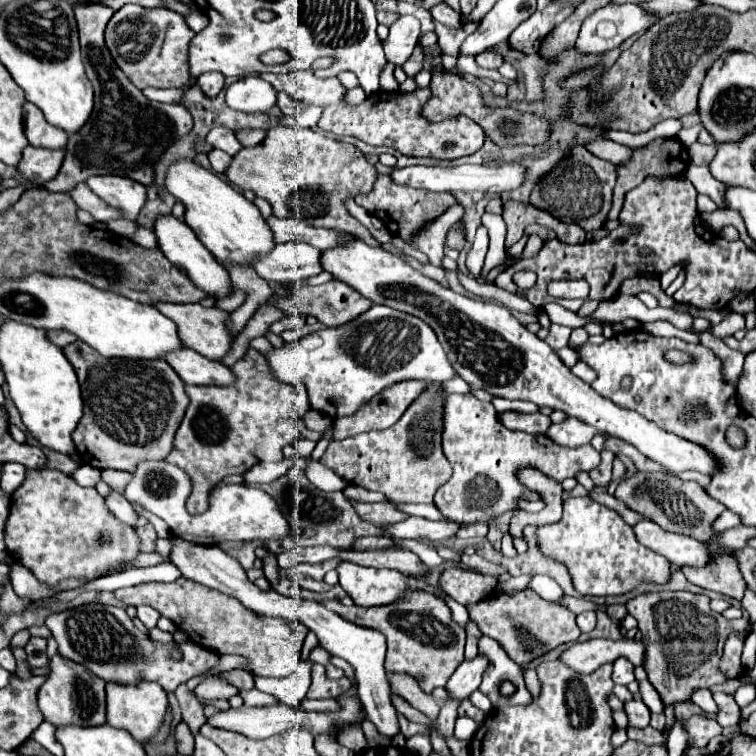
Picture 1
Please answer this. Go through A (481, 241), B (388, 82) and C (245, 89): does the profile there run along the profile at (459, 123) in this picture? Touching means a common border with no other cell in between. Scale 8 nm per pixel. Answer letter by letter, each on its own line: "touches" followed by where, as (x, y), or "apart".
A: apart
B: touches (389, 91)
C: touches (273, 86)

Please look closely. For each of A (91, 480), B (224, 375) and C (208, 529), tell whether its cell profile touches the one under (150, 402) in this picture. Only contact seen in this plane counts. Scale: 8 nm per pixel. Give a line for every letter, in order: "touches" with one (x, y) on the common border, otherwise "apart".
A: touches (91, 466)
B: touches (175, 371)
C: touches (147, 461)

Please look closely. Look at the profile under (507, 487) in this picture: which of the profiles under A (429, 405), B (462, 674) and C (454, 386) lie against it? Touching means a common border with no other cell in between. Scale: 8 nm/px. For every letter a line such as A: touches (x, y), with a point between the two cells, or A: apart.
A: touches (443, 450)
B: apart
C: touches (459, 393)

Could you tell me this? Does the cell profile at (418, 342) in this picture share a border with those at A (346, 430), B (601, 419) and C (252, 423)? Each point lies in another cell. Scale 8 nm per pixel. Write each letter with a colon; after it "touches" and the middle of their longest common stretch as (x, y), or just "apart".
A: touches (380, 391)
B: touches (428, 326)
C: touches (288, 382)

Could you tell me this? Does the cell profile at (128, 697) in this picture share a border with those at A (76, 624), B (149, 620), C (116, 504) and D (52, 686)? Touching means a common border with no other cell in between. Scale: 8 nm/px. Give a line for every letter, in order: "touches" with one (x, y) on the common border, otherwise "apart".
A: touches (139, 682)
B: apart
C: apart
D: touches (105, 703)

